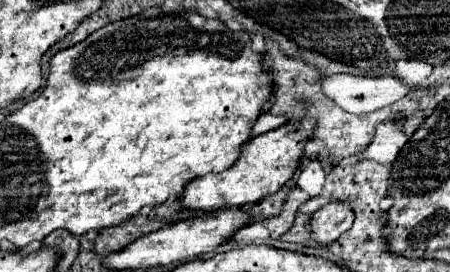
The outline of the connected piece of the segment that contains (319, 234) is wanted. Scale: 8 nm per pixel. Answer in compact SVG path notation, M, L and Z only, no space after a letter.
M340 202L322 206L310 218L310 236L320 244L330 244L338 240L342 232L346 232L354 222L354 212Z

